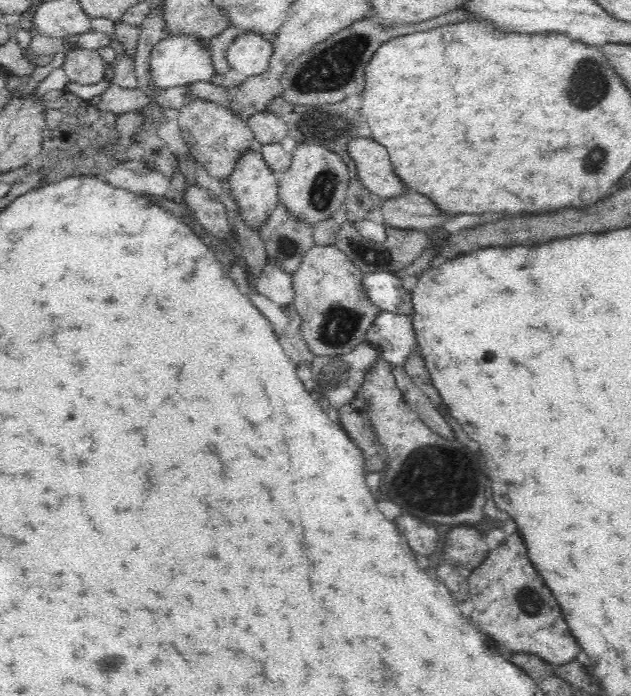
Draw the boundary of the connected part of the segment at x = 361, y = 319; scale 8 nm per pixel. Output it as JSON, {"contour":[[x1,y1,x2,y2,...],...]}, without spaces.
{"contour":[[314,245,304,255,298,270,291,276,295,292,293,306,301,318,300,334,316,356,339,357,350,354,356,346,366,343,366,332,381,311,364,292,362,270,338,247]]}

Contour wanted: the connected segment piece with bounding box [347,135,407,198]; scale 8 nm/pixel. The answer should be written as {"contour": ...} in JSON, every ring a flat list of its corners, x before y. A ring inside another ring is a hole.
{"contour":[[357,136,350,140,347,146,350,158,356,163,356,174,358,180,372,193,378,196,378,198,394,198,394,196,400,196,407,189,405,184,398,178,398,175,392,168,390,157,388,152,384,150,384,146,380,146,379,142,376,142,369,136]]}

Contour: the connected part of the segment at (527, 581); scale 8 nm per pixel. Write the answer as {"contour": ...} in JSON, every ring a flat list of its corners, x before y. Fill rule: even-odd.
{"contour":[[516,532,502,546,490,550,480,566,468,578,474,612,470,622,486,632,498,652,528,652,536,654,553,666,576,658,578,642,572,638,560,606,546,588,542,576,534,570,526,556,522,536],[564,656,564,658,562,658]]}

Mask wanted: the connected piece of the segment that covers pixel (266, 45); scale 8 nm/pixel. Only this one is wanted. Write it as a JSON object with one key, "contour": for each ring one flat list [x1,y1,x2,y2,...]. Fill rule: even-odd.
{"contour":[[252,30,238,34,227,50,228,68,246,76,260,74,269,66,273,55,272,41]]}

